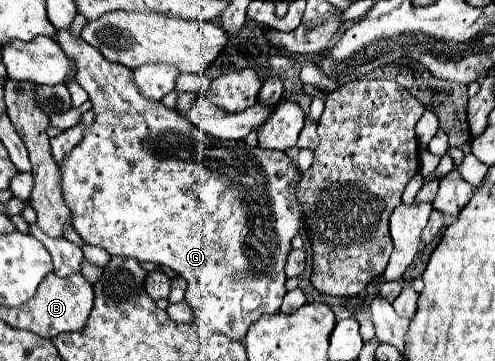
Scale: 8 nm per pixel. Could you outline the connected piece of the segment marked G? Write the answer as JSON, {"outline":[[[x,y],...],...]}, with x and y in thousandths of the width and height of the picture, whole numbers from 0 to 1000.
{"outline":[[[135,80],[115,86],[115,119],[123,125],[123,136],[131,136],[131,147],[139,158],[152,163],[156,230],[180,258],[180,274],[188,280],[188,307],[192,307],[192,335],[188,335],[188,346],[180,346],[172,357],[168,391],[143,418],[143,429],[123,457],[123,479],[127,479],[123,524],[127,524],[127,546],[135,557],[135,573],[147,590],[152,640],[164,651],[164,662],[172,673],[200,679],[224,706],[269,712],[277,723],[313,723],[321,734],[345,740],[349,751],[358,751],[362,767],[370,767],[378,778],[374,834],[386,845],[386,856],[394,867],[390,906],[398,911],[398,922],[406,922],[406,928],[451,922],[471,945],[487,945],[499,922],[499,906],[511,889],[519,889],[523,873],[531,873],[531,867],[547,873],[547,867],[564,861],[572,817],[580,812],[580,801],[576,801],[576,773],[580,773],[576,767],[576,723],[580,723],[584,695],[592,690],[588,662],[604,645],[604,607],[608,607],[608,579],[604,579],[604,562],[596,546],[596,512],[608,496],[604,468],[568,418],[523,413],[523,407],[507,413],[491,391],[455,396],[455,391],[438,391],[438,385],[406,368],[406,357],[398,357],[398,346],[382,346],[382,335],[374,335],[374,324],[366,324],[354,302],[337,302],[325,280],[301,280],[297,269],[289,269],[281,258],[277,235],[269,235],[269,197],[265,191],[212,169],[212,158],[192,130],[176,125],[172,114],[152,114]]]}

